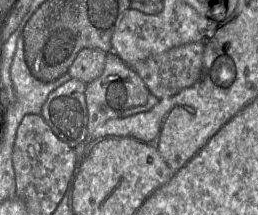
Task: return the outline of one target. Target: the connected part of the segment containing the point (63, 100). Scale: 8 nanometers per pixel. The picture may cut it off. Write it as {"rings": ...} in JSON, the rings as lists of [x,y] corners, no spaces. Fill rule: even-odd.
{"rings":[[[68,80],[49,94],[40,114],[58,139],[72,149],[87,137],[86,85]]]}

